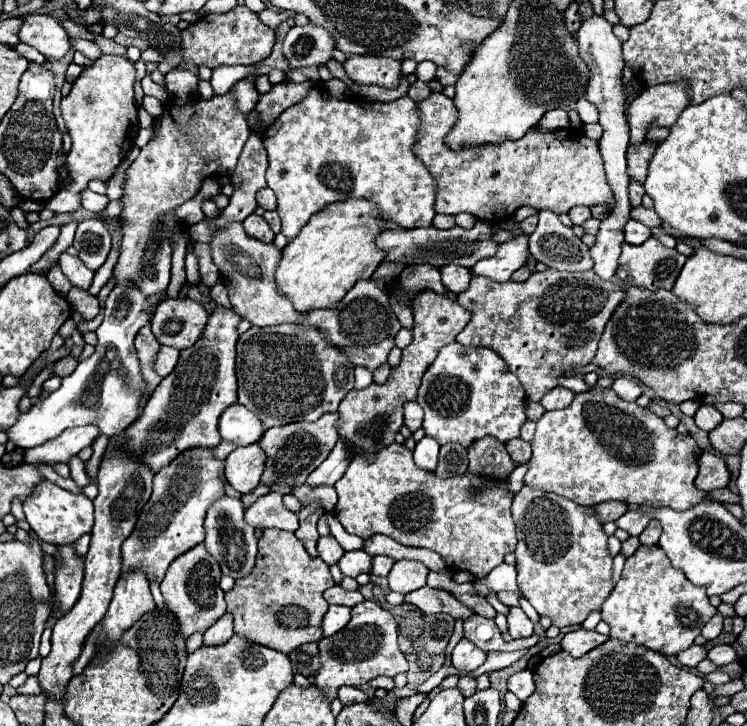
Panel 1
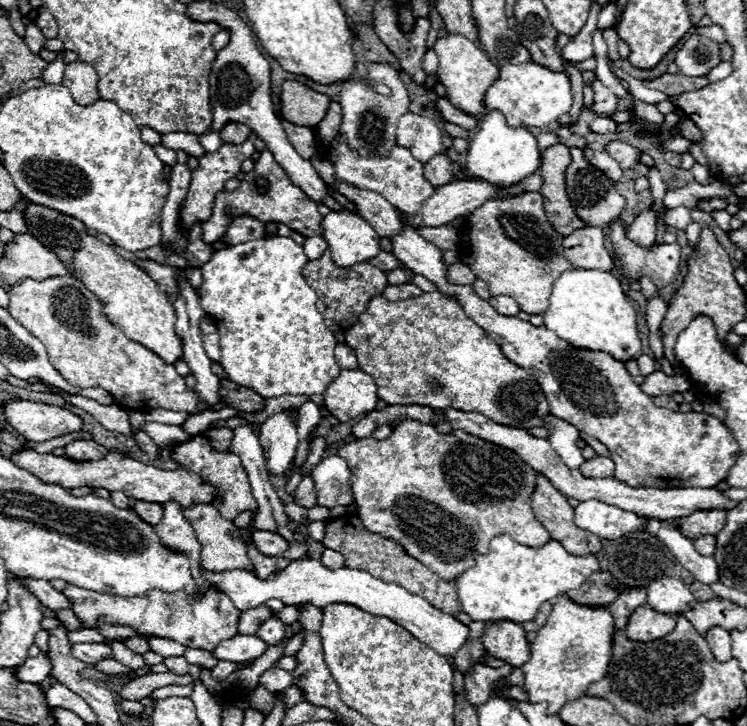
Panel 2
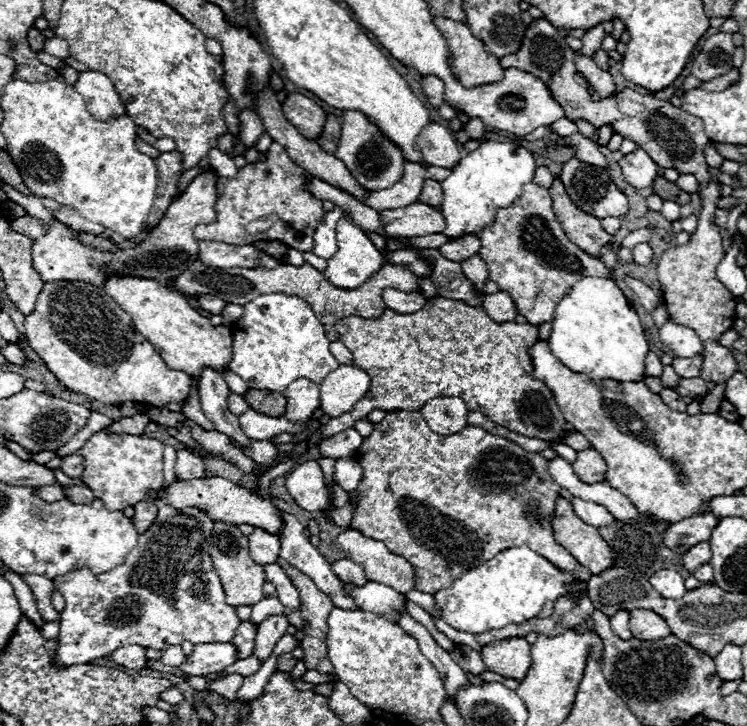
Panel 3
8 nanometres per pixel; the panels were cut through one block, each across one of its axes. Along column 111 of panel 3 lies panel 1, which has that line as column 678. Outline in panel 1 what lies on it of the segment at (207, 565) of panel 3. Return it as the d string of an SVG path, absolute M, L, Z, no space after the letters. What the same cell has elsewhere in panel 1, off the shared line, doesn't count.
M644 544L626 560L614 592L602 604L602 620L610 624L610 638L636 642L664 656L676 656L690 648L714 614L716 608L708 602L704 588L694 586L680 570L672 568L658 546Z

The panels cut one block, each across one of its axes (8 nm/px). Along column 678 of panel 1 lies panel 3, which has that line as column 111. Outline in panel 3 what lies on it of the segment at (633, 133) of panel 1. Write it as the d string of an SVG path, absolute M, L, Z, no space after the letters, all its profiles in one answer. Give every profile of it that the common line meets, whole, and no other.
M86 70L80 72L78 82L74 88L84 96L84 102L88 104L88 112L96 116L96 120L108 120L112 116L126 114L124 104L120 102L120 96L112 84L112 80L106 74Z

